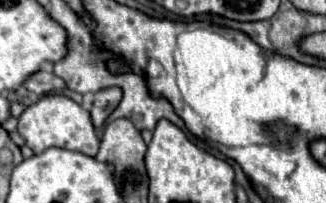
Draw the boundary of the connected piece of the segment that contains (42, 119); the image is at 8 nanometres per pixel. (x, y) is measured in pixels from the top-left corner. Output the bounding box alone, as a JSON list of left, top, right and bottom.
[19,94,99,156]

